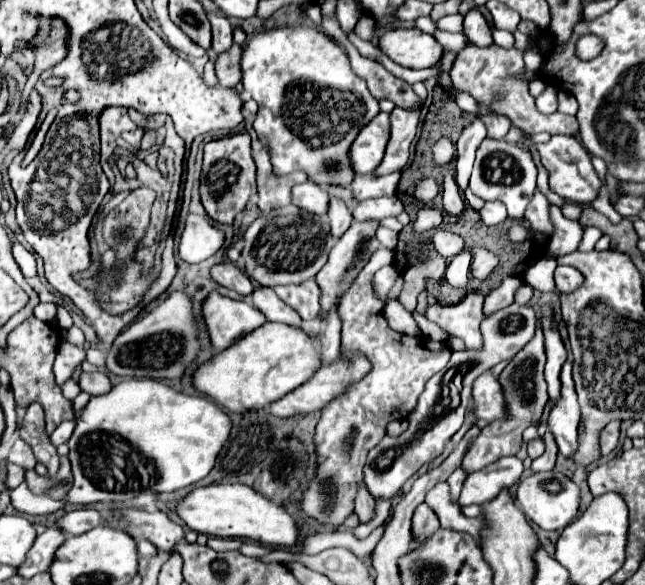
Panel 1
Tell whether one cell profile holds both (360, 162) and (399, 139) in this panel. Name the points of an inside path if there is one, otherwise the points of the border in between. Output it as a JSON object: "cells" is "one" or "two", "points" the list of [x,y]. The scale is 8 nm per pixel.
{"cells":"two","points":[[372,174],[374,172],[374,169],[376,169],[376,167],[378,167],[378,165],[382,163],[388,141],[390,140],[390,114]]}

